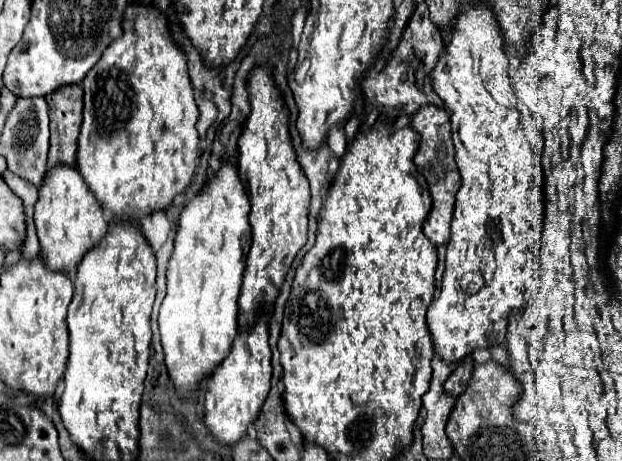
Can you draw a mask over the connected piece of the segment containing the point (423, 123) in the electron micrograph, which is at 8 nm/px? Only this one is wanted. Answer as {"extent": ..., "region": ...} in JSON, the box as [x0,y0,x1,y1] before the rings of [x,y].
{"extent":[410,105,462,245],"region":[[[424,105],[412,117],[410,127],[416,129],[422,137],[420,149],[414,157],[416,167],[424,173],[424,177],[436,177],[434,181],[430,181],[430,193],[432,193],[434,205],[432,205],[432,211],[430,211],[426,223],[424,223],[424,235],[430,241],[434,241],[436,245],[444,245],[450,239],[450,219],[452,219],[452,211],[454,211],[456,193],[462,185],[456,161],[454,161],[454,143],[452,143],[452,131],[450,131],[450,117],[444,109],[436,107],[436,105]]]}

